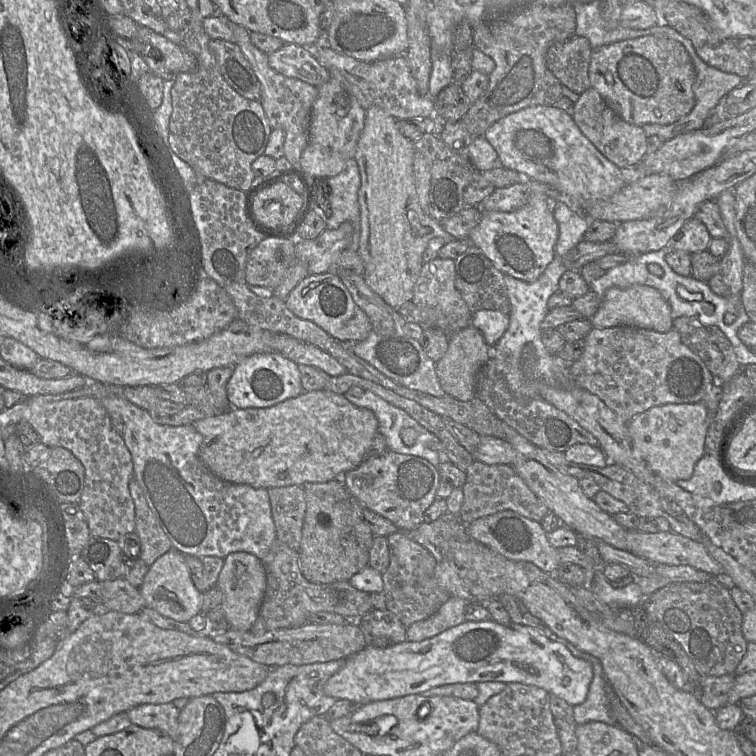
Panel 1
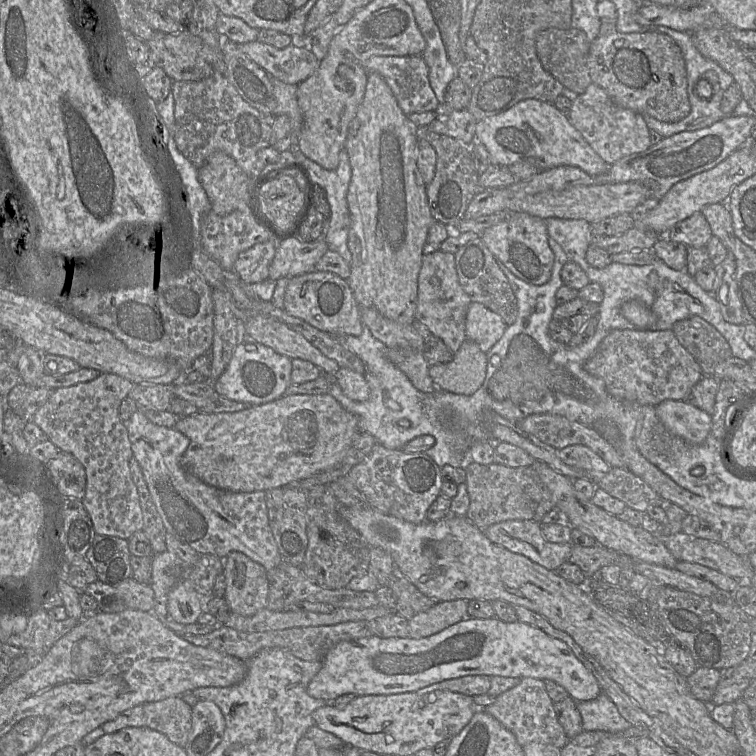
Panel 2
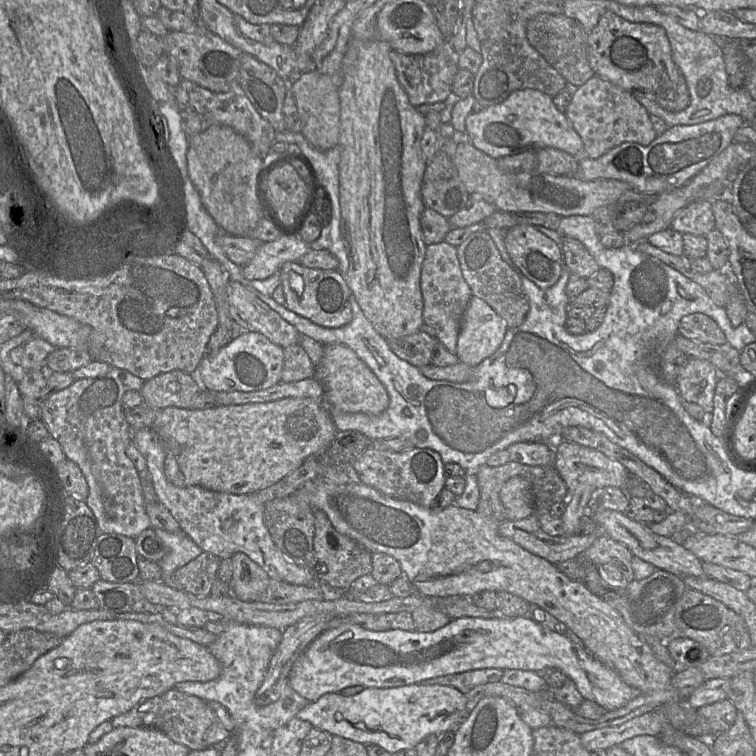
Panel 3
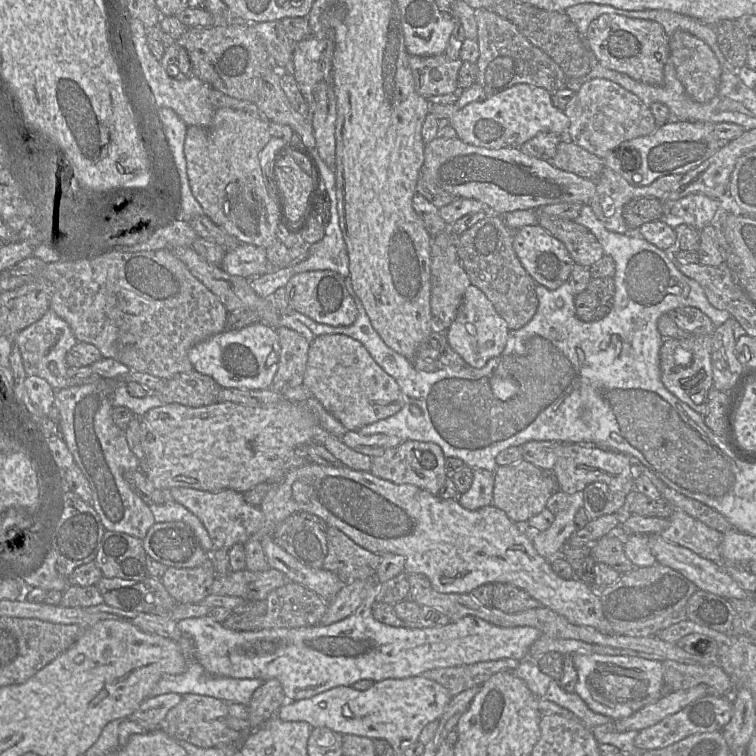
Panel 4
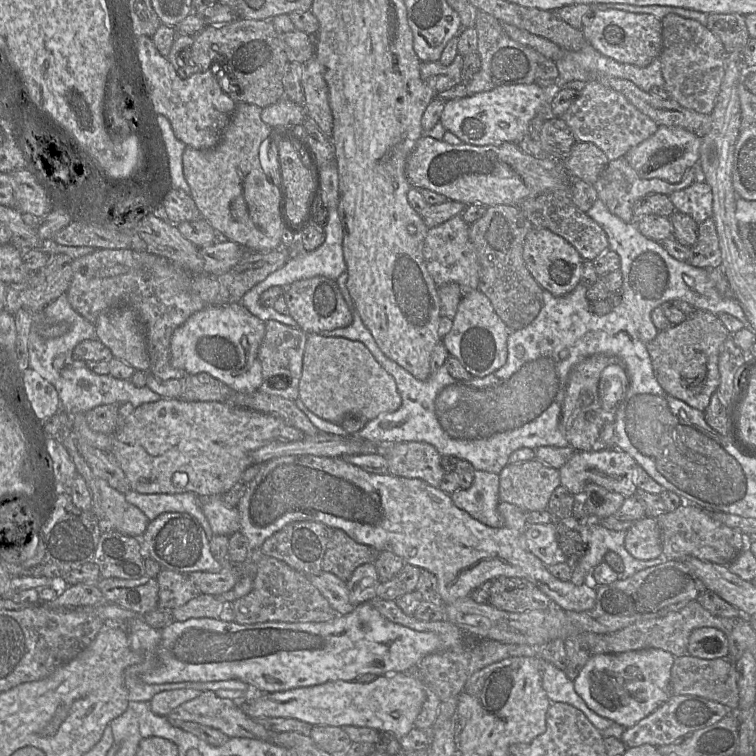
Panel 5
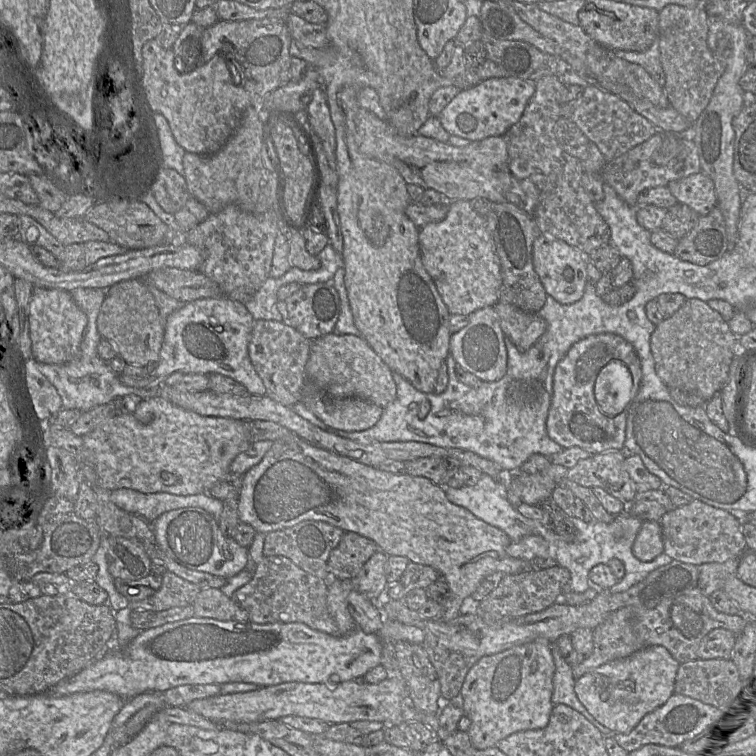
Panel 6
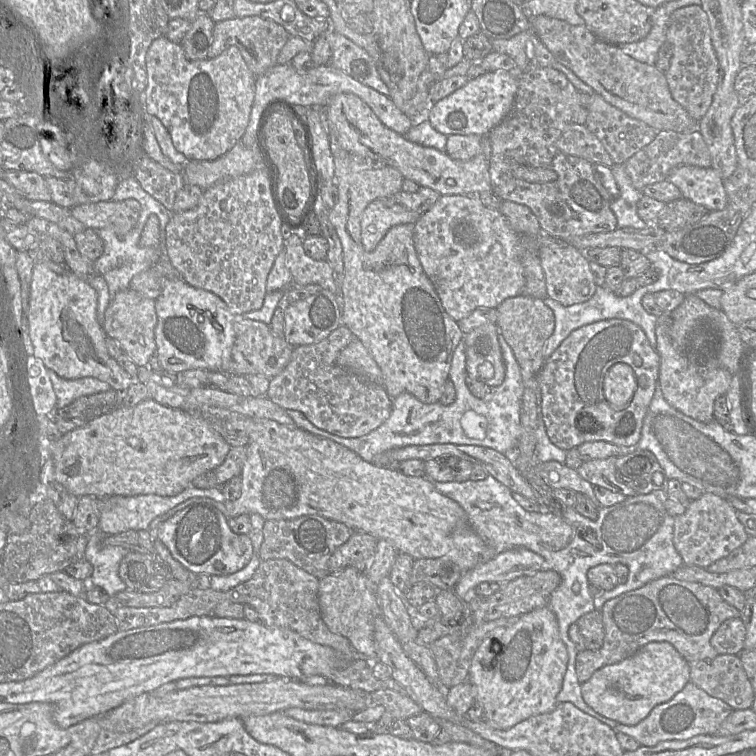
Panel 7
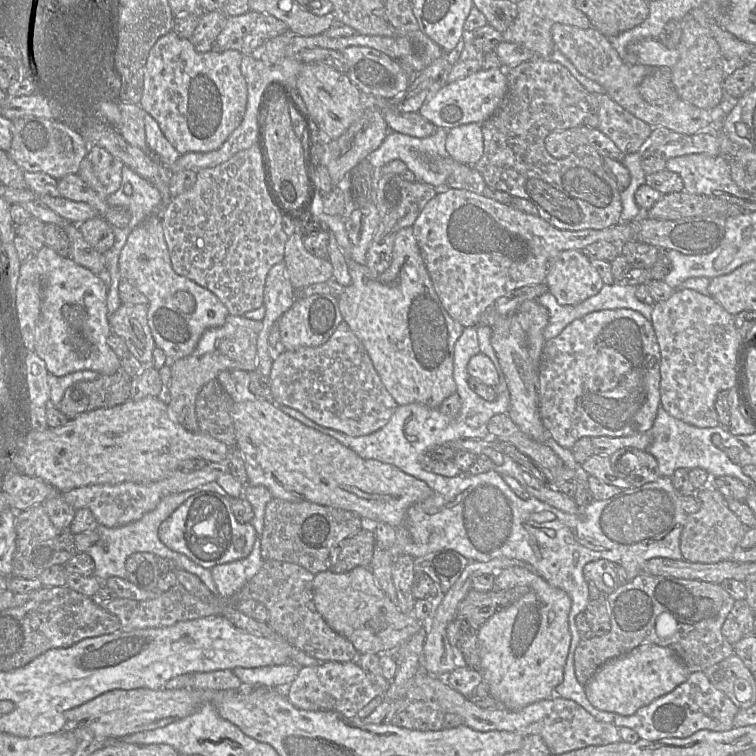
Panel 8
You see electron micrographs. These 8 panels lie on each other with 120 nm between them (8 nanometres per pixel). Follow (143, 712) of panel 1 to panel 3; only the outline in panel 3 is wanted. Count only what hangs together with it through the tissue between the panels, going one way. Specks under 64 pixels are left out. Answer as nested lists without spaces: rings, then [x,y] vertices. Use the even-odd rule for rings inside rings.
[[[173,688],[160,696],[153,727],[190,751],[205,749],[205,734],[214,720],[208,702]]]

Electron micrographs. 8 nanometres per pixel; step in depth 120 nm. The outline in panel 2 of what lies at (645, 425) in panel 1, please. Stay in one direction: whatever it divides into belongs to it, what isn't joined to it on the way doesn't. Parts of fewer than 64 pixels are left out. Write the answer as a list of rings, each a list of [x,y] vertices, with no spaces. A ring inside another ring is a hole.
[[[664,400],[655,412],[666,430],[692,445],[703,444],[711,433],[712,417],[687,400]]]

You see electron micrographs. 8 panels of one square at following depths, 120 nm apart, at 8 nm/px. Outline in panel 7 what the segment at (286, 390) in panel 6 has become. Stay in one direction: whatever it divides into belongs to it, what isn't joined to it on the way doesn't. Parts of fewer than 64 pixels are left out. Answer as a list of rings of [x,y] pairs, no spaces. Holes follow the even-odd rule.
[[[236,316],[234,322],[235,341],[232,347],[229,375],[258,374],[269,380],[280,374],[290,361],[293,346],[283,337],[276,336],[269,325]]]

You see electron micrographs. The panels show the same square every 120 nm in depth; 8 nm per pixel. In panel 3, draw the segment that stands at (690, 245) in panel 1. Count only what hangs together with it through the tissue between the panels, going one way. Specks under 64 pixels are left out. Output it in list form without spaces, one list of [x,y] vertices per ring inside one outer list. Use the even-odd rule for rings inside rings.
[[[696,200],[690,202],[676,214],[670,228],[681,234],[705,237],[715,228],[712,201]]]

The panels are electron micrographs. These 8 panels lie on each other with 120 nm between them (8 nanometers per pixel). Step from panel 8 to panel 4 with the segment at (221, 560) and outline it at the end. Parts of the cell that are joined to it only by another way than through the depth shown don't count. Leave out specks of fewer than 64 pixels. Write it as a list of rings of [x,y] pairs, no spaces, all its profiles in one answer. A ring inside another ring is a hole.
[[[181,521],[152,525],[143,538],[143,547],[149,557],[167,567],[194,568],[211,560],[192,528]]]

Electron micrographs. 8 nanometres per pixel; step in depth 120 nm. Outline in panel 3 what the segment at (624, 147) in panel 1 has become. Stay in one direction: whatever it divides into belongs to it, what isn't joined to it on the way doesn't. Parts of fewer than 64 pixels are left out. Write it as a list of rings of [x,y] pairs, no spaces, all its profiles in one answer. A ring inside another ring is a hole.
[[[594,75],[585,84],[578,87],[565,115],[582,139],[583,155],[591,159],[599,158],[622,143],[635,142],[647,146],[657,137],[650,114],[631,92],[598,75]]]

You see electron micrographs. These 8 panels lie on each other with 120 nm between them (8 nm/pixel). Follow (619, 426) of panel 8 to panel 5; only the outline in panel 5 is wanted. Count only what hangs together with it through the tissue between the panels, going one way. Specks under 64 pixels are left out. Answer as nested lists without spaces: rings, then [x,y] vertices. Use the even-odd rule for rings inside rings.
[[[595,354],[581,360],[570,371],[562,403],[559,429],[575,451],[599,451],[613,447],[615,429],[615,411],[605,411],[598,394],[598,383],[602,371],[611,364],[620,363],[618,357],[607,354]]]

